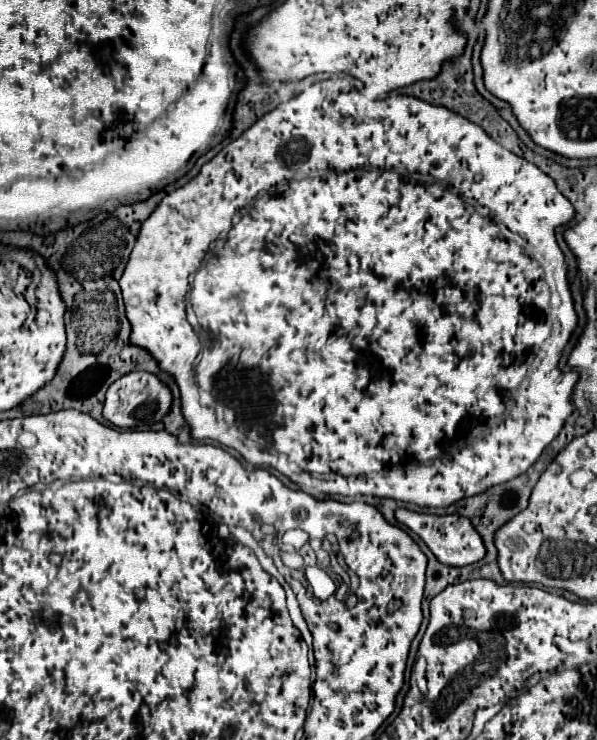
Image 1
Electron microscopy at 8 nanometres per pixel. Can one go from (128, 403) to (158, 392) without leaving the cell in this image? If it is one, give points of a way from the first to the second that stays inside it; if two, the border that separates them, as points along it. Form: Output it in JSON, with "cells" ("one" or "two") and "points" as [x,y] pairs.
{"cells":"one","points":[[144,395]]}

